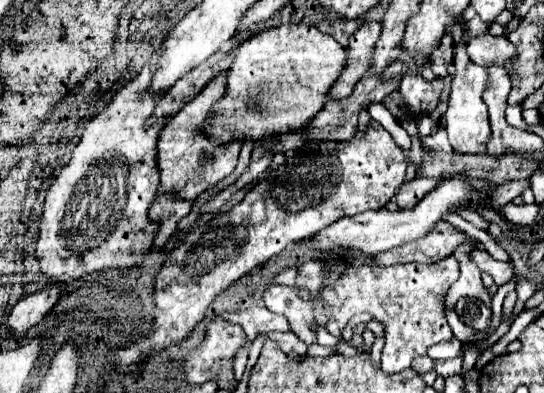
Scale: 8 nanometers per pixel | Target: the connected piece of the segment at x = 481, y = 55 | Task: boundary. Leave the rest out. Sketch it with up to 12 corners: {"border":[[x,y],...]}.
{"border":[[467,36],[467,54],[485,68],[513,74],[515,46],[507,38]]}

